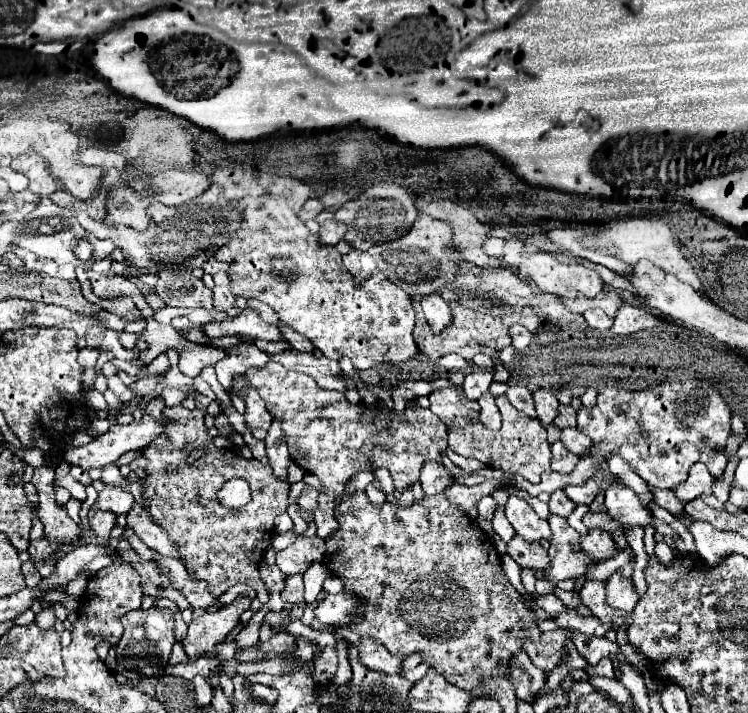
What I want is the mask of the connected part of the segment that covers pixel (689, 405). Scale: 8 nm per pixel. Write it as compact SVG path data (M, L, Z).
M669 378L643 392L603 388L593 408L582 405L577 412L577 428L591 438L593 444L571 474L549 470L542 474L538 484L531 484L515 474L511 482L527 490L532 497L541 492L551 494L565 486L585 484L613 454L629 462L629 466L655 488L673 488L685 482L695 462L707 464L715 478L722 478L727 466L725 440L731 432L729 408L717 390L695 378Z

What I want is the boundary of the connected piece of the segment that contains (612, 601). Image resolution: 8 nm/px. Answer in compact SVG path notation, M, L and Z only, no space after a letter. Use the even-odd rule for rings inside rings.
M613 574L607 580L607 604L615 610L623 610L623 612L631 612L639 600L639 594L633 588L631 578L625 578L621 574Z

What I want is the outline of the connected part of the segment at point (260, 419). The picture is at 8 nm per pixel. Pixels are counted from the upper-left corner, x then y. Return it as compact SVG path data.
M249 390L249 394L245 394L243 400L247 404L247 412L245 412L247 426L250 428L262 428L268 431L273 418L265 410L265 402L261 402L261 396L257 394L257 390Z

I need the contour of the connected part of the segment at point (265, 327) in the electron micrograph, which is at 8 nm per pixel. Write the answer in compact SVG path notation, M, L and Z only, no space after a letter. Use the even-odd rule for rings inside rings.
M245 308L239 316L235 318L225 318L223 322L211 322L205 326L205 334L211 338L217 336L239 336L245 340L271 340L271 342L281 342L285 340L277 324L267 324L259 318L259 314L251 308Z

